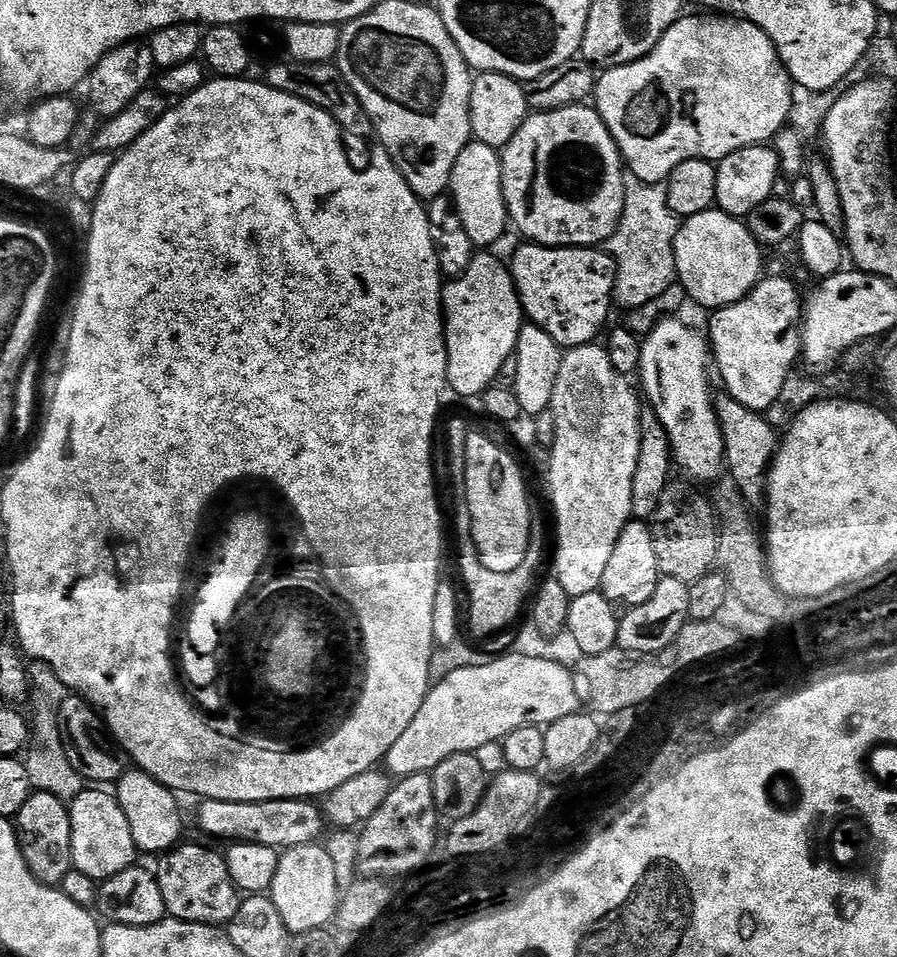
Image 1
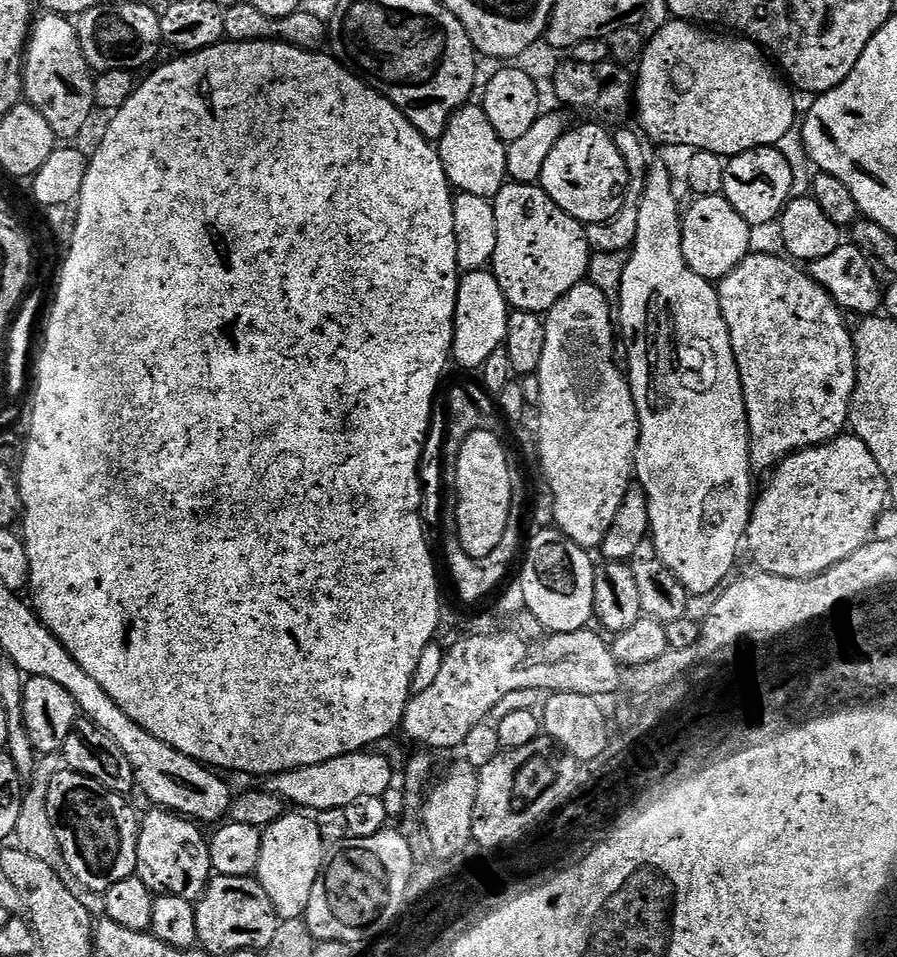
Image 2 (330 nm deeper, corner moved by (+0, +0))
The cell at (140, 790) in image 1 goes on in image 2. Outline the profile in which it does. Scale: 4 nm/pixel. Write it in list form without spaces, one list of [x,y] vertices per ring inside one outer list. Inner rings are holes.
[[[148,810],[138,824],[136,833],[136,870],[134,875],[142,878],[146,886],[154,894],[161,896],[173,896],[174,898],[186,898],[197,901],[200,895],[208,889],[208,881],[212,879],[212,863],[210,862],[210,850],[206,836],[200,833],[201,825],[185,817],[176,815],[167,810]]]

